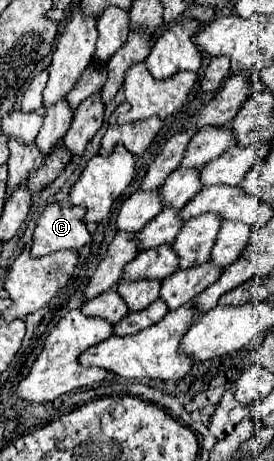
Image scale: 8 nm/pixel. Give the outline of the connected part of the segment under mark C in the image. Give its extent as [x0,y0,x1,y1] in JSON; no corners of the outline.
[33,203,91,257]

